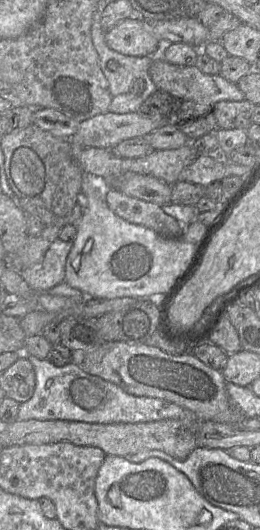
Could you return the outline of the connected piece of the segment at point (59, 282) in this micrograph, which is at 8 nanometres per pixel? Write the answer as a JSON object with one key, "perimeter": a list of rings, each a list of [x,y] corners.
{"perimeter":[[[57,238],[48,248],[41,263],[20,272],[34,292],[48,292],[52,295],[72,298],[72,300],[92,298],[64,282],[65,265],[72,246],[73,243]]]}

